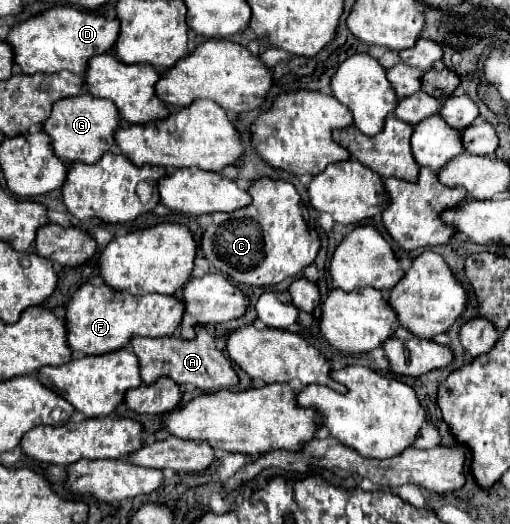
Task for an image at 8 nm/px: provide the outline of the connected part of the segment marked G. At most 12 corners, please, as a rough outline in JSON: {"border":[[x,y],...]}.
{"border":[[56,102],[44,122],[54,154],[94,164],[116,146],[116,104]]}

